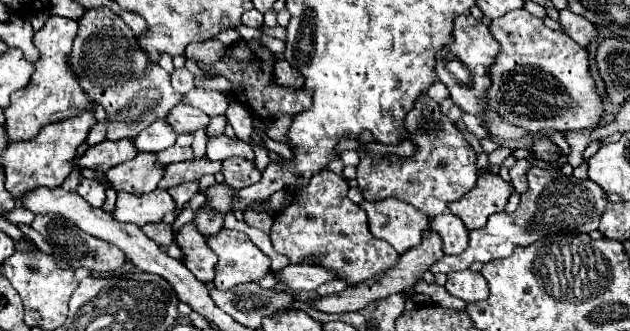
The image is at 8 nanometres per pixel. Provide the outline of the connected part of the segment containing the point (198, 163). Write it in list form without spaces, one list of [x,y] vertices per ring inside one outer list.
[[[184,160],[178,164],[170,164],[164,168],[164,176],[158,184],[158,188],[168,190],[172,186],[178,186],[182,182],[192,182],[200,180],[204,174],[218,174],[222,170],[222,162],[212,162],[212,160]]]

